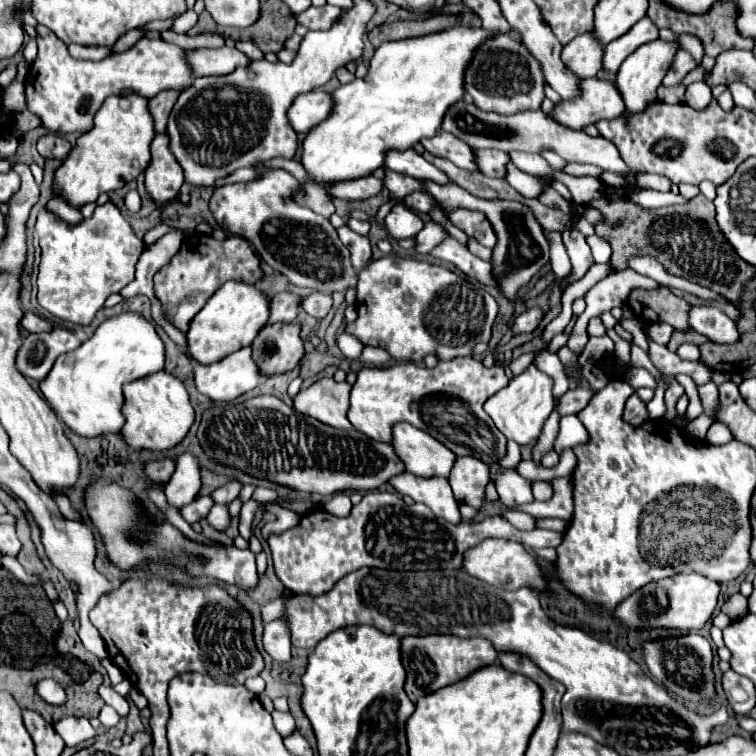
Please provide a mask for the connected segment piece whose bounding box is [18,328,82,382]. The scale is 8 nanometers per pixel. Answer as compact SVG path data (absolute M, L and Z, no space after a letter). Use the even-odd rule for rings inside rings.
M54 328L54 332L30 334L24 338L22 350L18 352L18 370L26 378L44 380L52 370L58 356L72 352L82 342L66 328Z

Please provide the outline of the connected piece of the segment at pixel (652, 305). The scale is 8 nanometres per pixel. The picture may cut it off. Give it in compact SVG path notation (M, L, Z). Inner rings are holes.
M642 288L636 290L642 292L642 304L636 304L636 310L632 312L638 322L644 324L666 322L682 332L692 330L688 322L690 304L684 298L674 296L670 290L642 290ZM642 306L648 310L642 310Z

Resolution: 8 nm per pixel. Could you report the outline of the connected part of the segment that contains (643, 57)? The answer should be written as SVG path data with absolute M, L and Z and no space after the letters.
M654 40L650 44L642 44L638 50L634 50L620 66L618 70L618 78L616 78L616 86L618 90L622 90L622 98L626 102L628 114L632 116L636 112L642 112L648 106L650 98L656 98L656 88L662 84L662 78L666 76L666 72L672 68L674 62L674 54L680 50L680 44L674 42L666 42L666 40Z

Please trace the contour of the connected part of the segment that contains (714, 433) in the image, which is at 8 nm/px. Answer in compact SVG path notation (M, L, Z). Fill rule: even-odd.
M714 422L708 429L705 440L709 444L722 445L733 440L733 435L724 424Z

